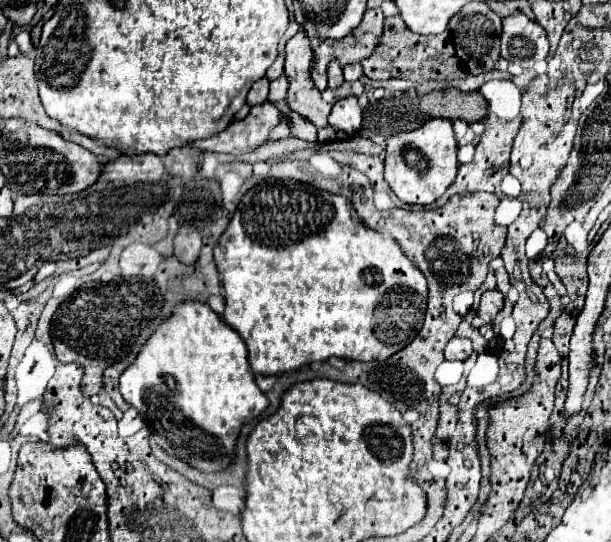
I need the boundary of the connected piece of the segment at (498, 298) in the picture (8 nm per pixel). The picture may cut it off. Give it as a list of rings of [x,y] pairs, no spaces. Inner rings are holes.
[[[487,290],[481,296],[481,304],[479,304],[477,316],[473,320],[473,326],[481,328],[485,324],[491,324],[495,320],[495,316],[503,310],[503,306],[505,306],[505,296],[499,290]]]

